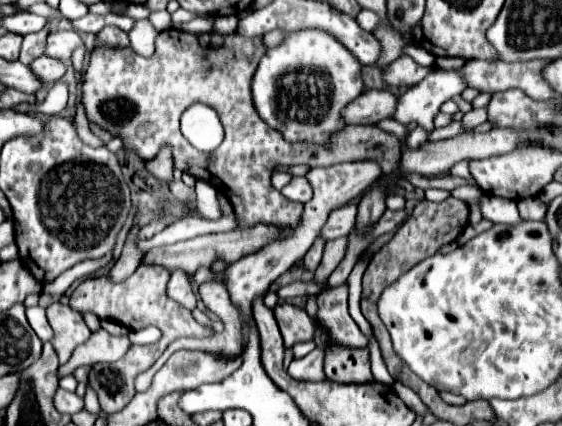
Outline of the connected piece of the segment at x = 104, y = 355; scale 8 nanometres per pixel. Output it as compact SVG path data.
M97 330L91 334L91 338L85 344L75 348L75 352L67 364L59 366L57 376L63 378L65 374L71 374L79 366L115 362L129 350L129 346L131 346L131 342L127 336L111 336L105 330Z

